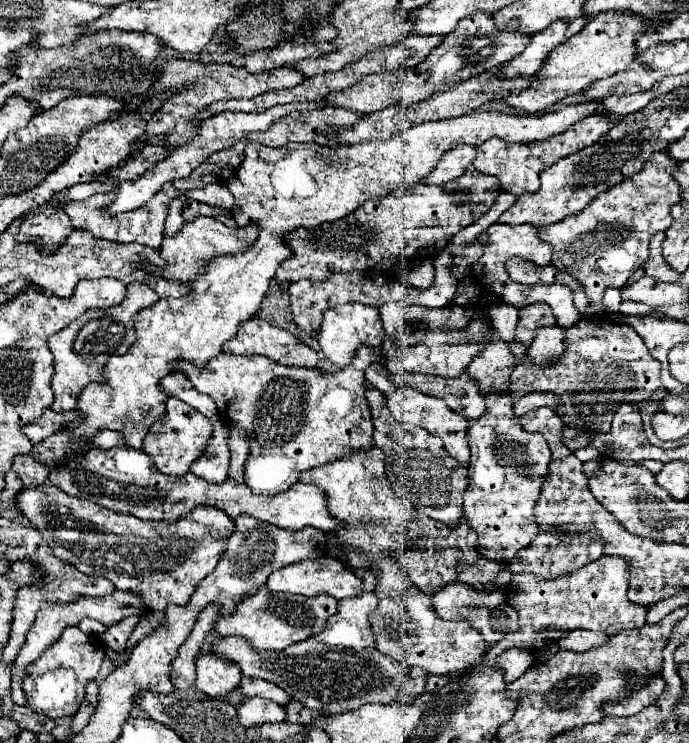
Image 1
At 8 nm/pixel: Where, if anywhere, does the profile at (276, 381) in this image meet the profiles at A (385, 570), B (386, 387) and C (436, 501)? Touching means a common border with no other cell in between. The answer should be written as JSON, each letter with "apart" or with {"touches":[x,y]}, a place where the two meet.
{"A":{"touches":[333,459]},"B":{"touches":[367,368]},"C":{"touches":[370,414]}}

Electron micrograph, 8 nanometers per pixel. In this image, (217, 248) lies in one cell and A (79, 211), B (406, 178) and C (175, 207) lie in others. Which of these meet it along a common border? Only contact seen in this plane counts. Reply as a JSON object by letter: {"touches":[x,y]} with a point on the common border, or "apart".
{"A":{"touches":[161,241]},"B":{"touches":[229,253]},"C":{"touches":[176,231]}}

